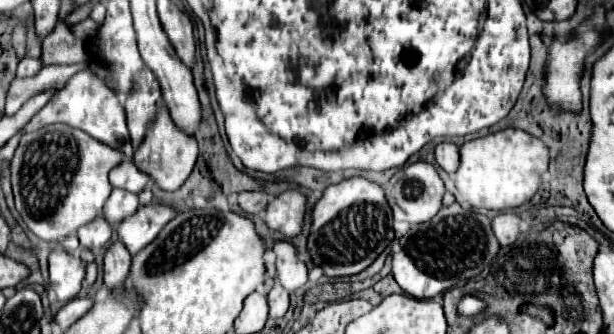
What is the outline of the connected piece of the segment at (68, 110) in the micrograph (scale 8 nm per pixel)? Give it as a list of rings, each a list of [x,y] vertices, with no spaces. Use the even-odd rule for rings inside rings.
[[[91,69],[79,71],[61,91],[57,91],[51,97],[49,105],[45,105],[39,113],[35,113],[33,119],[21,129],[21,135],[29,133],[29,131],[37,131],[51,123],[65,123],[75,129],[81,129],[87,135],[95,137],[97,141],[101,141],[113,149],[119,149],[125,155],[125,159],[133,157],[133,147],[131,147],[129,131],[125,125],[125,111],[119,105],[117,95]]]

